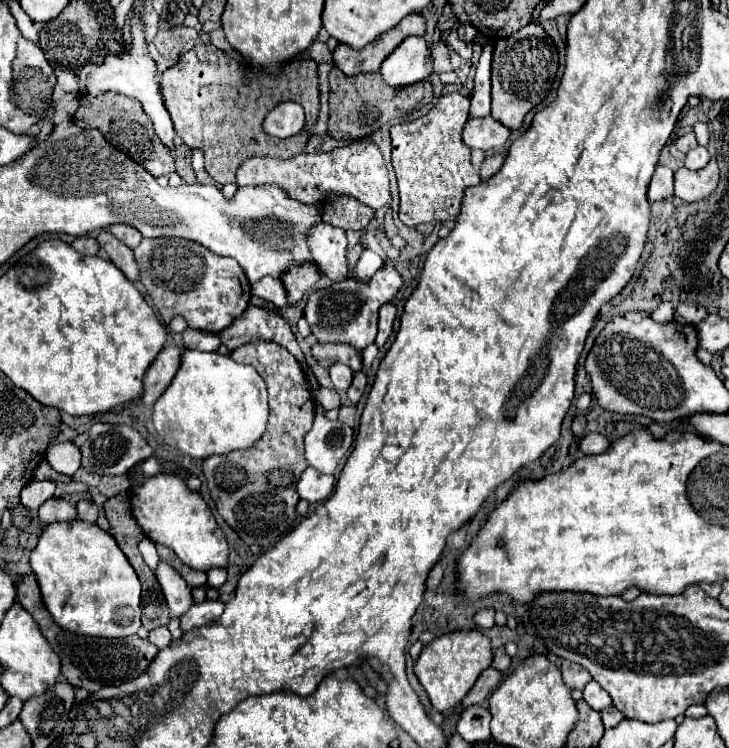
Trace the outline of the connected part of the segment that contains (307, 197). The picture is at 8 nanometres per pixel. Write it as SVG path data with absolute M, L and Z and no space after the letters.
M368 138L354 140L350 146L334 148L332 152L324 154L300 154L288 160L250 158L238 168L236 184L238 186L274 184L284 188L294 200L300 200L302 204L326 204L334 196L352 196L358 202L374 210L380 210L384 204L390 202L388 172L384 166L384 158L380 154L380 148Z

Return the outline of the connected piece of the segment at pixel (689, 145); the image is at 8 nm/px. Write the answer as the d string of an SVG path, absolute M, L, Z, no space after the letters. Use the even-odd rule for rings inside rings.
M688 132L688 134L684 134L684 136L680 136L676 142L676 148L680 150L680 152L690 152L692 148L696 148L698 144L696 144L696 138L694 138L694 132Z

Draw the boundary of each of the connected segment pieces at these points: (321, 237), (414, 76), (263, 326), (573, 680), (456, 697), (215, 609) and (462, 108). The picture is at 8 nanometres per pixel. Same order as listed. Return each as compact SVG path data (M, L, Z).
M320 222L312 232L308 232L308 246L312 248L312 256L324 276L332 282L348 278L346 234L342 228Z
M424 38L404 40L380 66L382 80L388 86L410 86L426 80L432 74L432 54Z
M248 304L240 320L234 320L234 324L230 324L228 328L224 328L224 332L220 332L220 340L228 350L234 350L242 344L250 344L254 340L274 340L282 344L290 354L294 354L302 366L306 366L306 358L290 326L276 310L266 310L262 306Z
M564 660L560 664L560 668L562 668L562 678L564 678L566 686L570 686L570 688L582 690L592 680L592 676L584 668L580 668L580 664L572 664L572 662Z
M478 630L468 632L450 632L434 638L430 644L424 646L420 658L414 664L414 672L424 686L426 694L430 696L430 702L436 710L444 712L448 708L454 708L460 704L460 700L468 694L468 690L474 686L482 670L486 670L492 664L494 652L492 642L486 634Z
M206 600L206 602L194 604L186 614L180 616L180 628L182 632L190 632L208 622L216 622L222 610L224 610L224 604L220 600Z
M452 92L440 96L426 116L390 128L392 164L400 190L400 220L406 226L430 220L446 222L458 216L466 188L480 184L480 176L470 164L470 150L460 140L468 120L468 106L466 96Z

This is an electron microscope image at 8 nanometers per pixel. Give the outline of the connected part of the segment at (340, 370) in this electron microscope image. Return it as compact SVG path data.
M344 364L330 366L330 378L332 378L332 384L336 390L348 390L352 384L352 376L354 376L354 372Z

